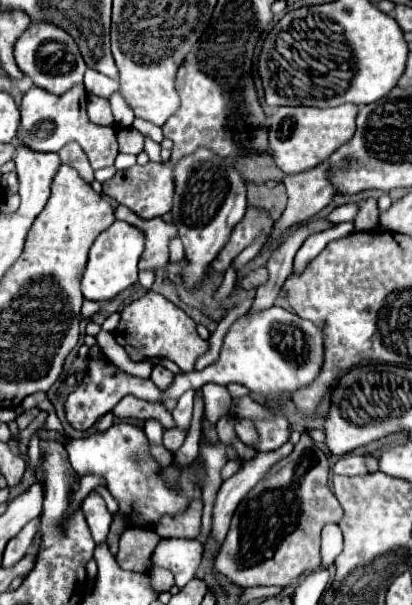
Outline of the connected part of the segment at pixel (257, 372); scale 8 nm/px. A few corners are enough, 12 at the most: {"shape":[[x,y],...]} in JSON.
{"shape":[[282,307],[238,317],[218,361],[164,399],[240,383],[280,401],[320,373],[322,331]]}

